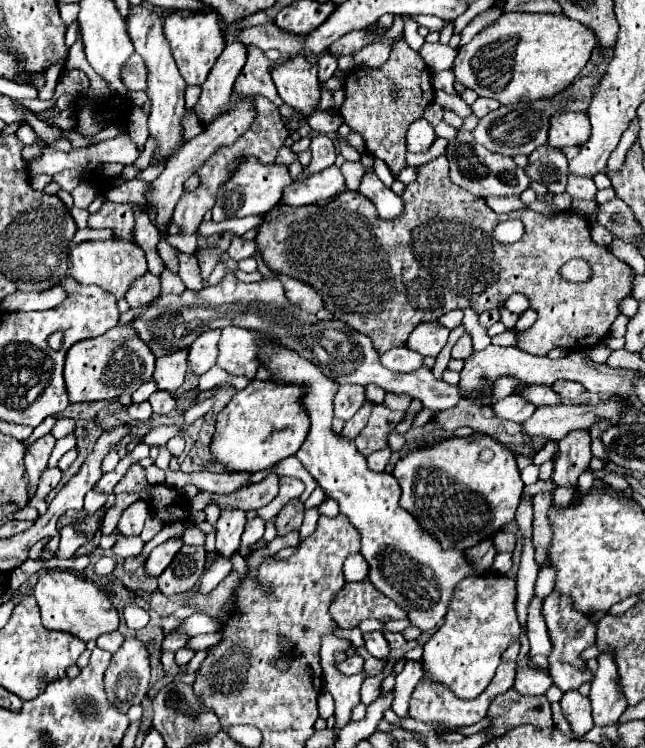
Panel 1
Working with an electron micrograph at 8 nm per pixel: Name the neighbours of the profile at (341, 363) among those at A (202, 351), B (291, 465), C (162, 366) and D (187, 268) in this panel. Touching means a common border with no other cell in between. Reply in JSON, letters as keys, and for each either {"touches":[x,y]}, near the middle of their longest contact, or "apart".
{"A":{"touches":[201,333]},"B":"apart","C":{"touches":[171,353]},"D":{"touches":[194,289]}}

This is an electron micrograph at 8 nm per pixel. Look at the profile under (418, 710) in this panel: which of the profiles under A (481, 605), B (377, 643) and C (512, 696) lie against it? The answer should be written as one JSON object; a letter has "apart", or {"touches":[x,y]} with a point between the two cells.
{"A":{"touches":[455,694]},"B":"apart","C":{"touches":[495,697]}}

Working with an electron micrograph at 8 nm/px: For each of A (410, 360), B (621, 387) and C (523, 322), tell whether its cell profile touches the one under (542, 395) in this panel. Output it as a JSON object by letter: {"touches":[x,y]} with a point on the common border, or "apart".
{"A":"apart","B":{"touches":[538,384]},"C":"apart"}

